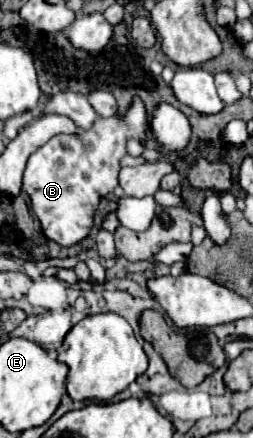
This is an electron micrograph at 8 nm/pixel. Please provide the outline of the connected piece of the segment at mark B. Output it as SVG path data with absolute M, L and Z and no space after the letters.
M134 97L124 115L116 113L106 119L100 117L92 129L84 129L80 133L56 135L30 155L24 169L22 191L28 193L30 209L38 217L48 239L70 247L88 237L102 195L112 193L116 187L120 159L126 155L126 141L138 139L144 143L148 133L150 129L144 103L140 97Z

